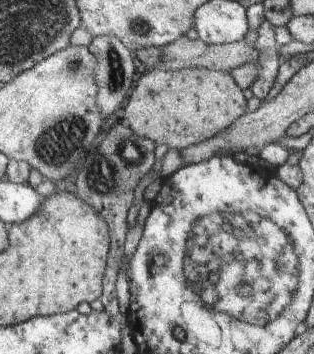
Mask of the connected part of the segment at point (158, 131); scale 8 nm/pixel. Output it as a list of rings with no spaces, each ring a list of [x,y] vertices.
[[[184,68],[166,70],[152,69],[137,82],[129,97],[123,121],[140,137],[151,139],[156,145],[183,151],[190,146],[201,144],[227,130],[237,119],[248,112],[248,99],[236,78],[229,71],[210,68]]]

